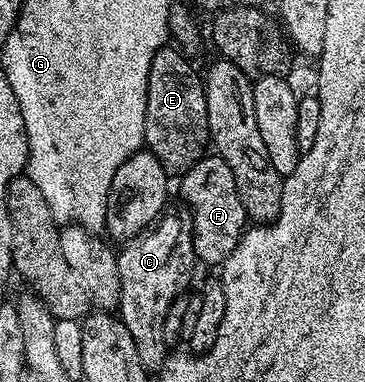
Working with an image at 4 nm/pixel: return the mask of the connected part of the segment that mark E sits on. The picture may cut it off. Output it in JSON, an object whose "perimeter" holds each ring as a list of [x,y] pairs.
{"perimeter":[[[176,46],[160,47],[151,57],[147,81],[144,146],[173,177],[191,170],[210,146],[205,85],[199,71],[188,62],[192,63]]]}

